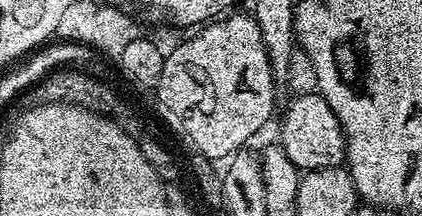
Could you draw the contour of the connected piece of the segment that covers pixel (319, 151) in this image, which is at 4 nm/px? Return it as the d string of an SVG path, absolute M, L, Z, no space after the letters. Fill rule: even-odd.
M310 90L297 96L285 108L281 116L281 140L279 146L291 158L298 170L314 172L320 168L335 168L345 164L345 135L339 118L327 106L316 91Z

